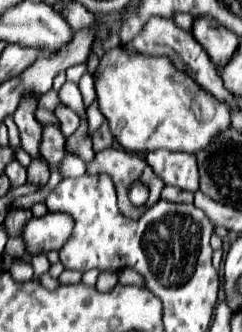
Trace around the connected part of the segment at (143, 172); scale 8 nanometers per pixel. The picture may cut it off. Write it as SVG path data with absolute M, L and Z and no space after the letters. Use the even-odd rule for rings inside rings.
M102 150L96 154L96 158L88 164L88 174L98 174L104 172L112 178L116 192L118 192L118 208L122 212L122 216L138 220L146 208L150 208L152 204L158 202L160 198L160 190L164 188L162 180L158 180L158 176L154 176L152 168L146 164L144 158L140 158L138 154L130 154L126 150ZM130 180L142 180L148 184L150 188L150 200L144 208L134 208L130 204L130 200L126 200L126 184L130 184Z

